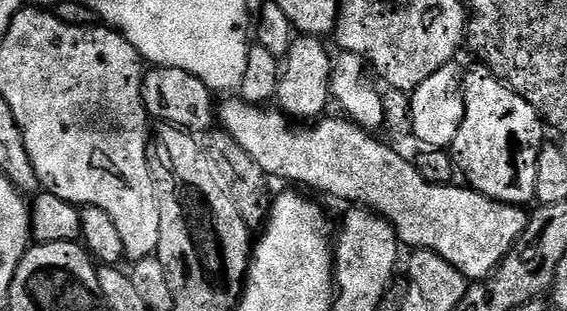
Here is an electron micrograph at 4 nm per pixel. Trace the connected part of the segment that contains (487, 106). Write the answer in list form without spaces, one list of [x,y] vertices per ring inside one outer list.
[[[485,66],[477,67],[467,67],[462,78],[464,118],[460,122],[460,130],[456,130],[452,145],[452,163],[459,173],[466,175],[465,183],[475,192],[505,204],[526,206],[526,203],[534,200],[536,194],[536,158],[544,143],[544,121],[537,110],[524,98],[520,98],[520,94],[513,92],[495,72]]]

